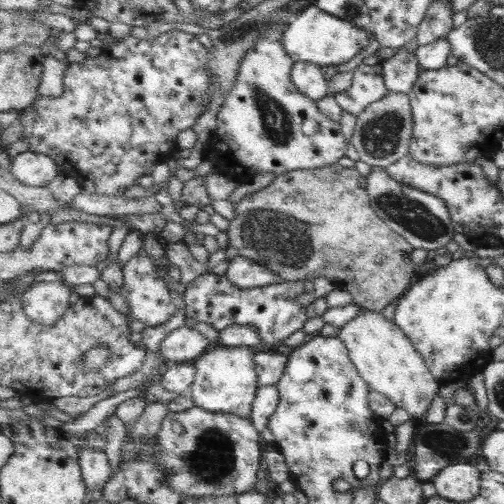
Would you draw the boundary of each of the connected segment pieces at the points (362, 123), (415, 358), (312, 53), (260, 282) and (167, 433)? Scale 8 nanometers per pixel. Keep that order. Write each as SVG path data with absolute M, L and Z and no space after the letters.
M388 93L382 100L369 104L355 116L356 124L350 143L356 149L359 160L371 167L387 168L400 158L410 154L410 142L414 131L412 105L407 94Z
M363 309L359 316L339 329L337 336L345 343L359 374L372 390L383 393L396 408L407 411L412 419L418 419L429 412L443 383L435 378L414 342L394 320L384 318L381 311Z
M313 4L288 24L282 43L295 63L312 62L319 66L329 66L353 60L361 50L365 50L371 44L371 35L372 33L365 32L365 29L355 26L354 23L345 22L343 18L335 18Z
M243 255L233 257L229 262L226 276L241 288L255 288L280 283L282 278L270 268L257 264Z
M195 405L184 411L170 411L165 417L161 431L157 435L157 462L163 468L163 483L175 494L193 498L241 496L255 489L257 472L261 470L261 434L255 429L250 419L241 418L236 414L216 413Z

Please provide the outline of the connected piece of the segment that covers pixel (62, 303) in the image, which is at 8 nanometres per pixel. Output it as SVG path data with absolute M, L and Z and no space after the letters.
M63 280L31 284L21 293L23 310L26 310L27 316L37 324L47 326L55 324L72 305L71 292L73 292L72 286Z

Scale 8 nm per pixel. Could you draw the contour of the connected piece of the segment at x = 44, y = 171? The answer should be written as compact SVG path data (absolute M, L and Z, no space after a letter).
M28 150L13 157L9 170L27 186L46 186L58 176L57 165L52 156Z

